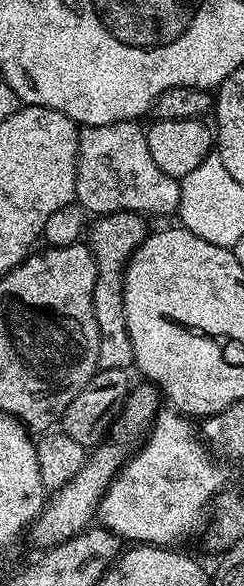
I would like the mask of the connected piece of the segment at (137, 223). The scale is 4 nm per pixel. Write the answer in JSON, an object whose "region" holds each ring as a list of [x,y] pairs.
{"region":[[[108,213],[97,218],[89,226],[88,244],[96,259],[98,274],[92,295],[96,327],[100,335],[98,364],[103,369],[118,368],[129,370],[134,365],[132,339],[128,335],[124,303],[122,302],[122,280],[126,274],[126,264],[138,249],[138,244],[148,235],[147,218],[140,213]]]}

